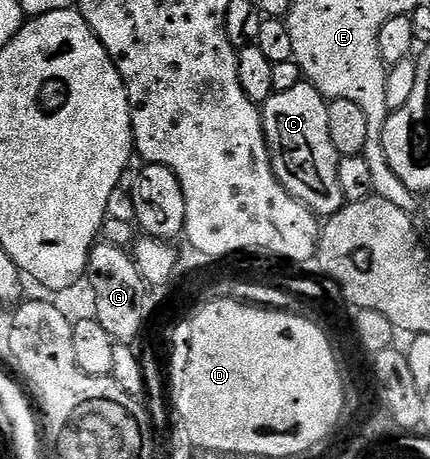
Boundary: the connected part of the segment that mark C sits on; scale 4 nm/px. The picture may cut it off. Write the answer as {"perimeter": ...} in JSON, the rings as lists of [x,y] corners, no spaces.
{"perimeter":[[[309,82],[292,86],[292,90],[275,92],[260,108],[276,178],[319,218],[334,216],[347,203],[336,174],[340,157],[336,146],[332,146],[332,134],[328,134],[329,109],[327,97]]]}

